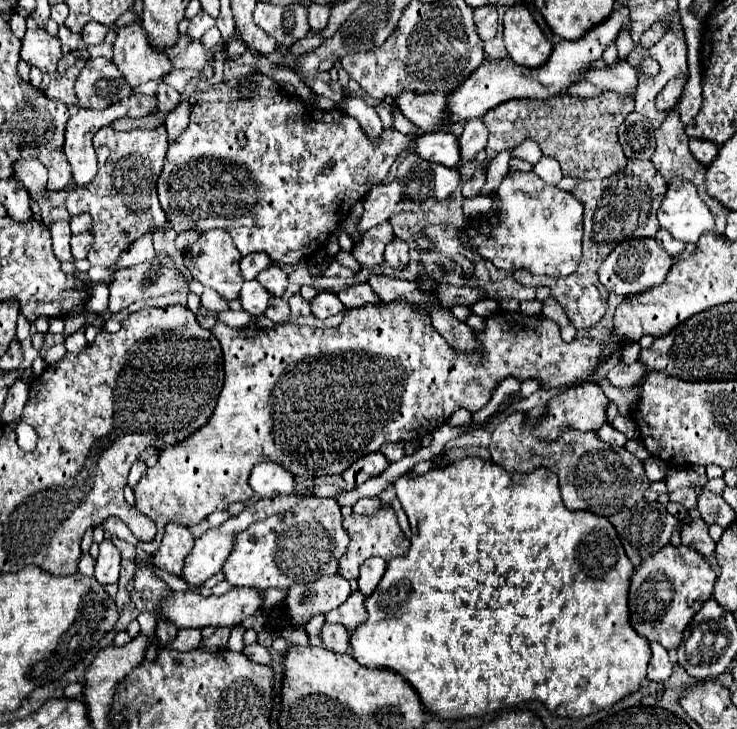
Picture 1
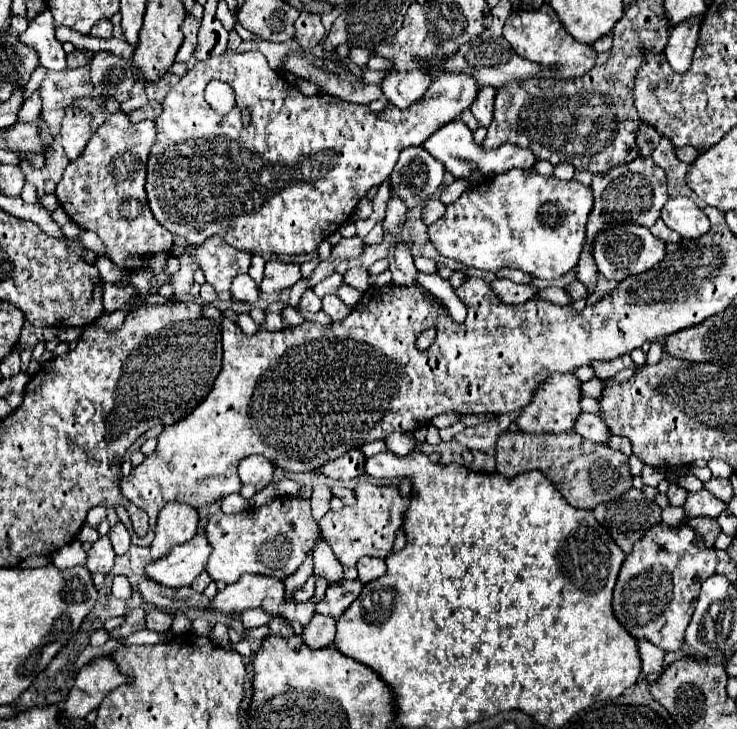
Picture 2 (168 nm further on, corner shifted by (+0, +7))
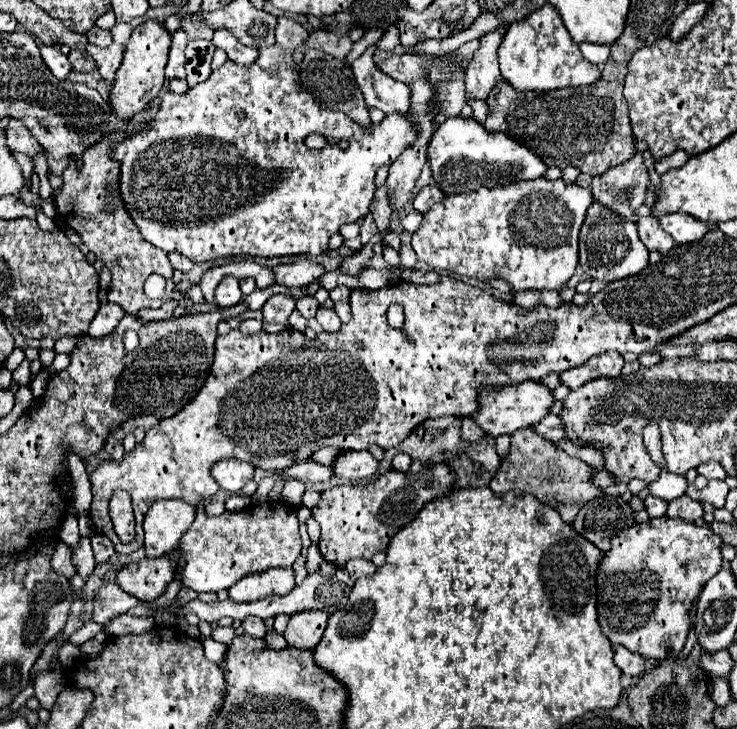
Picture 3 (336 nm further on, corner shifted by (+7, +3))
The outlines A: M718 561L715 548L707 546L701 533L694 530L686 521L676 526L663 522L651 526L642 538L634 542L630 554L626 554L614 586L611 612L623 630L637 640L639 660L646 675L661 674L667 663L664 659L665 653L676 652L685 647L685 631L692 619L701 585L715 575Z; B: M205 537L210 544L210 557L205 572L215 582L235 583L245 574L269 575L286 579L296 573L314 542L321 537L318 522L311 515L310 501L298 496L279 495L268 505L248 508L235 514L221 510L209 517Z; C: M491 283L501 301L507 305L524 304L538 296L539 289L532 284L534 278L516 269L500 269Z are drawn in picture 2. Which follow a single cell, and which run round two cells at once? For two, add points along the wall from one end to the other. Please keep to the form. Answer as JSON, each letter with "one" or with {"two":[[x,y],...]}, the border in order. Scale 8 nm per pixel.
{"A":{"two":[[637,640],[646,639],[665,652]]},"B":"one","C":{"two":[[497,278],[507,278],[518,283],[531,283]]}}

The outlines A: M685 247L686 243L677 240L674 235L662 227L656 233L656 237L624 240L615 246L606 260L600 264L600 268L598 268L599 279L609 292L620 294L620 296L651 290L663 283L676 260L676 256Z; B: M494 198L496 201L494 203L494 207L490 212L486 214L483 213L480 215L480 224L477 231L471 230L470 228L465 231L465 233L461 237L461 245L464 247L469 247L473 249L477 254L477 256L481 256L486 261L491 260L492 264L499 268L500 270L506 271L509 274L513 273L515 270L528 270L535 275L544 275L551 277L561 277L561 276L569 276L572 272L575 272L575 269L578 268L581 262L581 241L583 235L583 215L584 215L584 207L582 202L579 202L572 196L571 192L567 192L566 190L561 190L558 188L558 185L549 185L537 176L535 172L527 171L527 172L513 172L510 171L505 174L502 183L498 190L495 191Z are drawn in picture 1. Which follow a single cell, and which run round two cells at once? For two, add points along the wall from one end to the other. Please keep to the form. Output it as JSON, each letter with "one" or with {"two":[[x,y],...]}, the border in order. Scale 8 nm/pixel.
{"A":{"two":[[655,237],[655,241],[675,259]]},"B":"one"}

